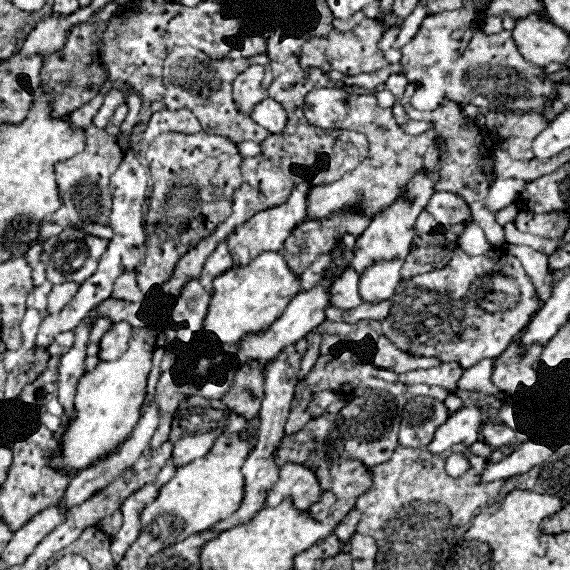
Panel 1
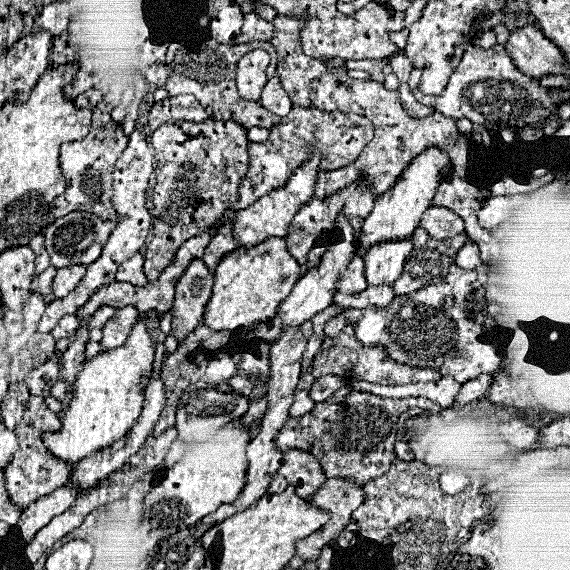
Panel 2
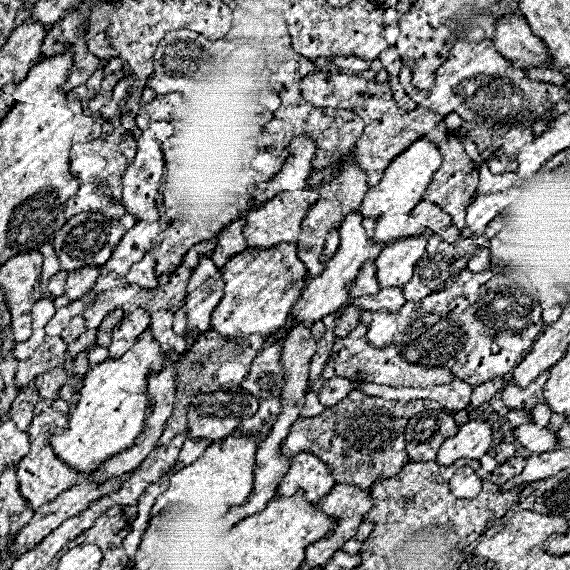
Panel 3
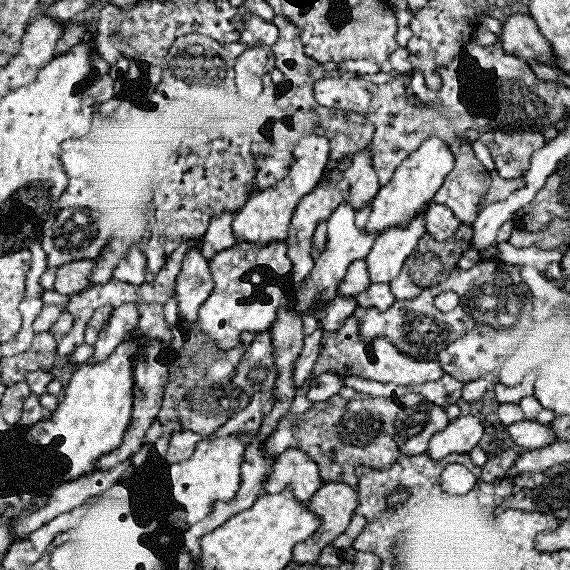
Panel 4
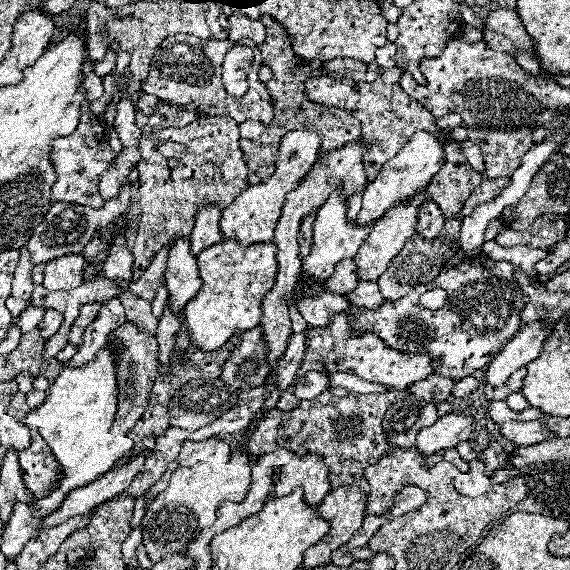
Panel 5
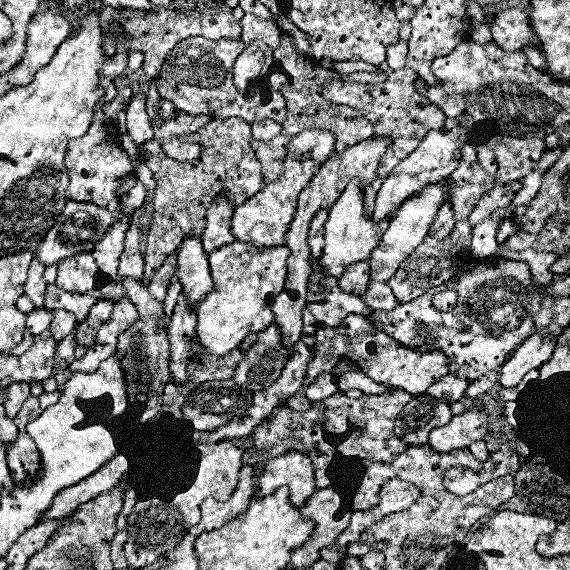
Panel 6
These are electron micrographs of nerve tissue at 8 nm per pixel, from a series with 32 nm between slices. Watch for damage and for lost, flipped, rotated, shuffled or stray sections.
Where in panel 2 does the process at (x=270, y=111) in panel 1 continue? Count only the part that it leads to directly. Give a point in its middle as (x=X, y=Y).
(x=273, y=98)

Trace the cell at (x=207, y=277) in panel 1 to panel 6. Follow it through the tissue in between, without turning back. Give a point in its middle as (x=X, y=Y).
(x=217, y=234)

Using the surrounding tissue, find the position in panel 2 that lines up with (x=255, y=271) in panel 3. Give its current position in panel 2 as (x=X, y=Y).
(x=244, y=268)

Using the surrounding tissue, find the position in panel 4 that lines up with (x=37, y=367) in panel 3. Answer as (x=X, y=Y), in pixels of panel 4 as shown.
(x=26, y=364)

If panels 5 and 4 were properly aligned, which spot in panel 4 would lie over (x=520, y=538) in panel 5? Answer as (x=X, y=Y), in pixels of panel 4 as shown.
(x=508, y=536)

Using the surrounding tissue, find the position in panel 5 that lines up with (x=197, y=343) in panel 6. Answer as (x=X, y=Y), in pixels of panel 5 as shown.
(x=185, y=341)

